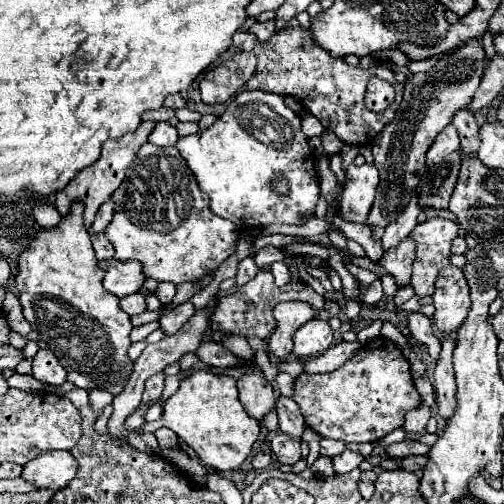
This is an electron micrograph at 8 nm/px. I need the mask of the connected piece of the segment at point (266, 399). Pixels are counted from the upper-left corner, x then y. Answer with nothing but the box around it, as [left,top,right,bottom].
[237,371,275,421]

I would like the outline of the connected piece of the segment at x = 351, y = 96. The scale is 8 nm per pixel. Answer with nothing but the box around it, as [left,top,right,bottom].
[233,27,403,145]

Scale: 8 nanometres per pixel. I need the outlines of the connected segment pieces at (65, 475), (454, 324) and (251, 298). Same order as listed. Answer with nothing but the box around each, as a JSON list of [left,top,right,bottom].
[[23,451,77,489],[433,267,471,335],[211,268,323,339]]

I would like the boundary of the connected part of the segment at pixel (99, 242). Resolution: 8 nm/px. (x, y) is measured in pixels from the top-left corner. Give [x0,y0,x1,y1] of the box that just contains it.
[91,235,115,261]

